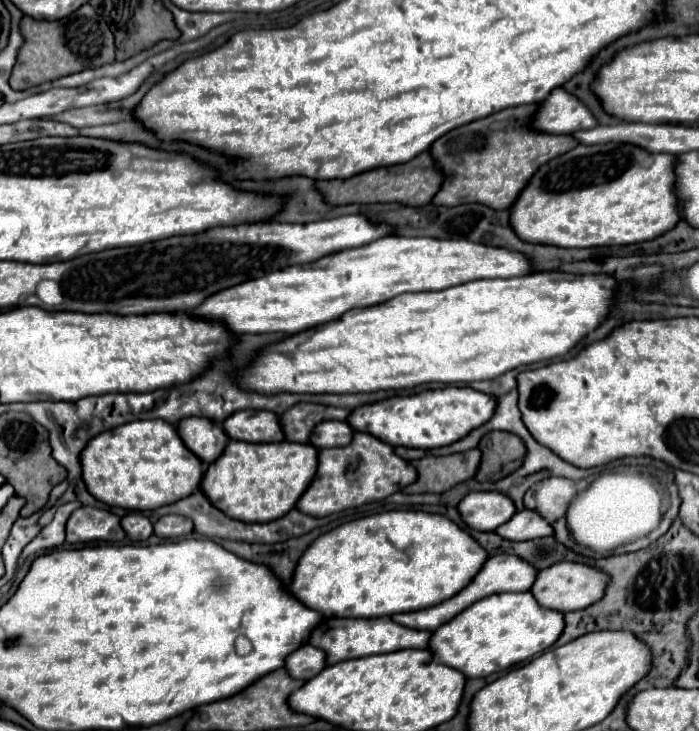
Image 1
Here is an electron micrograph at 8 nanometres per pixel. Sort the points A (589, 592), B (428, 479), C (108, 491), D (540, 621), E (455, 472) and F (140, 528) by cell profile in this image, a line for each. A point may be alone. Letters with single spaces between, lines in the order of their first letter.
A
B E
C
D
F

